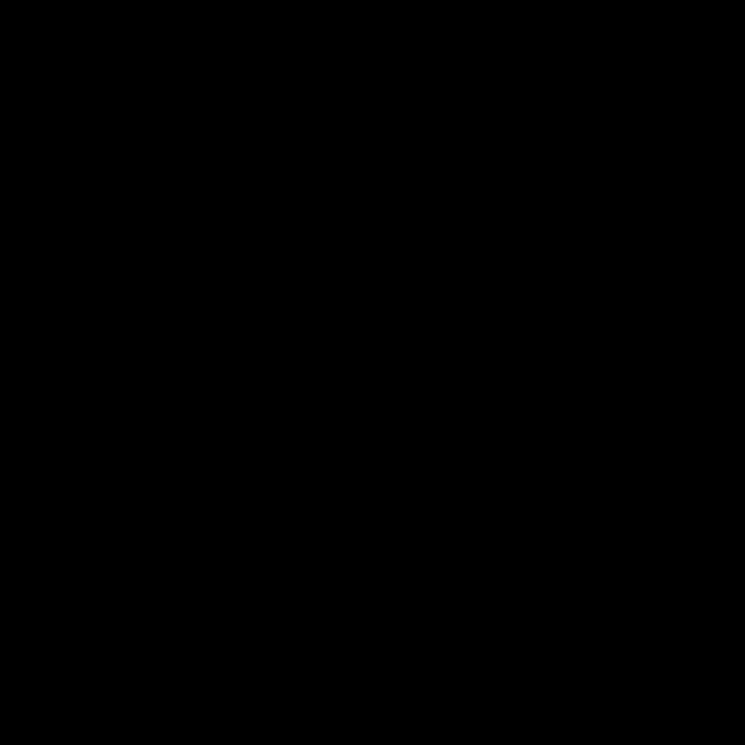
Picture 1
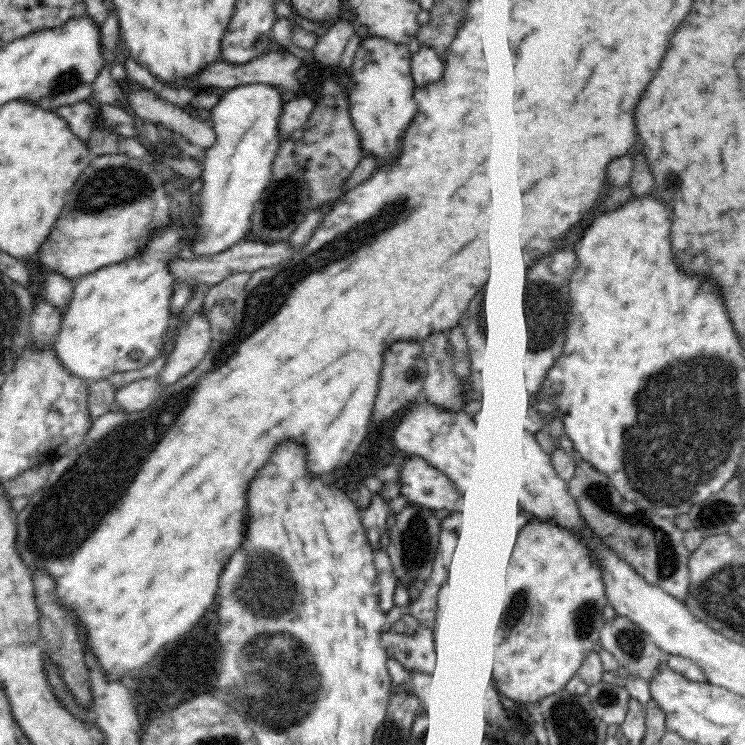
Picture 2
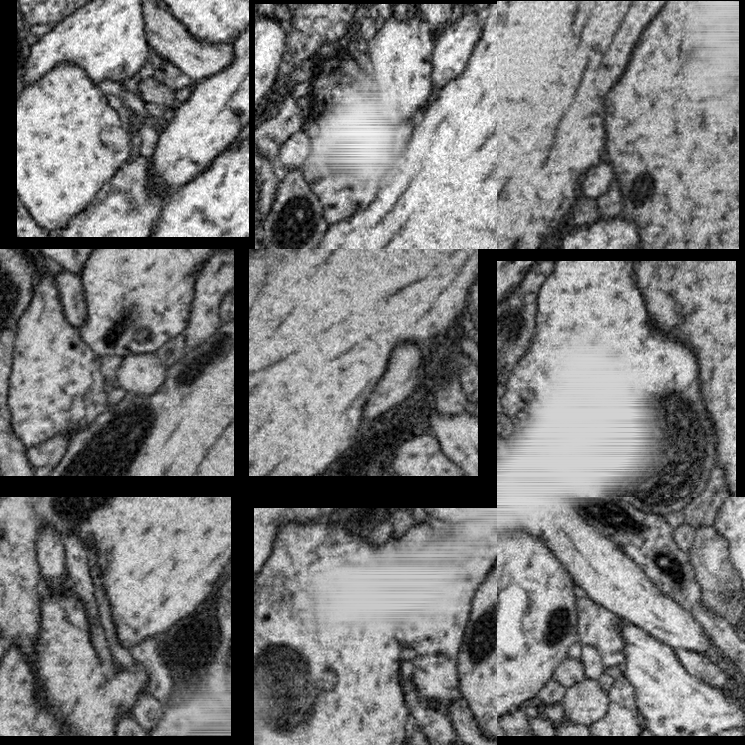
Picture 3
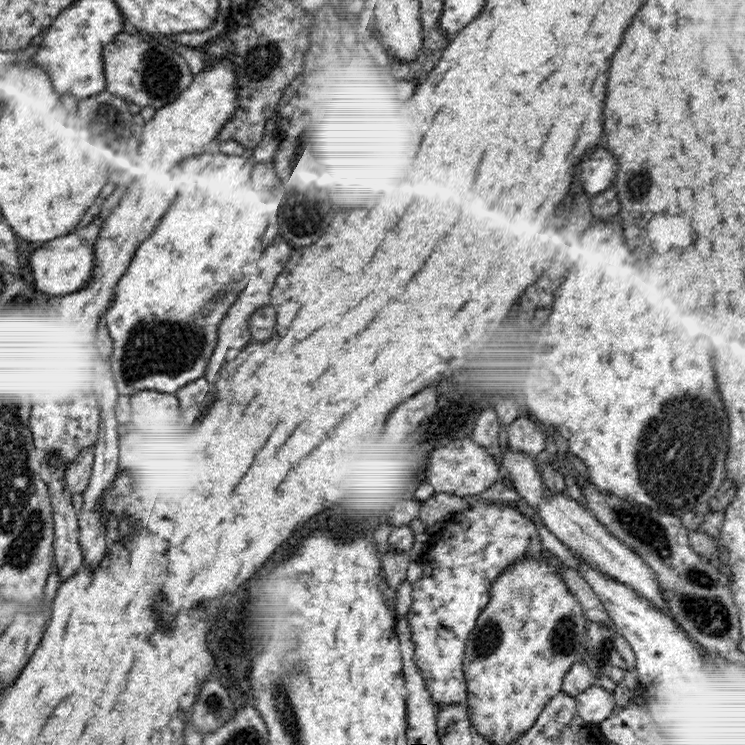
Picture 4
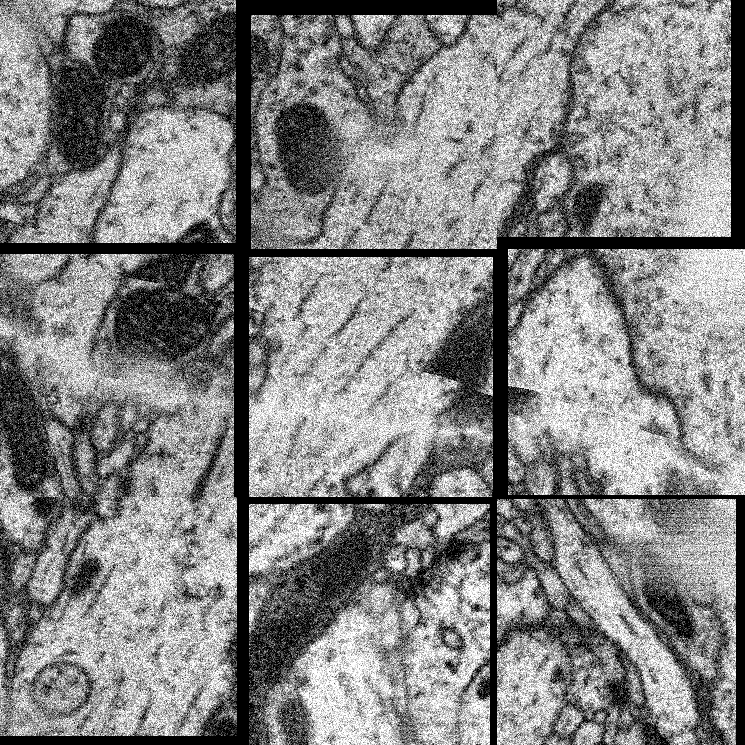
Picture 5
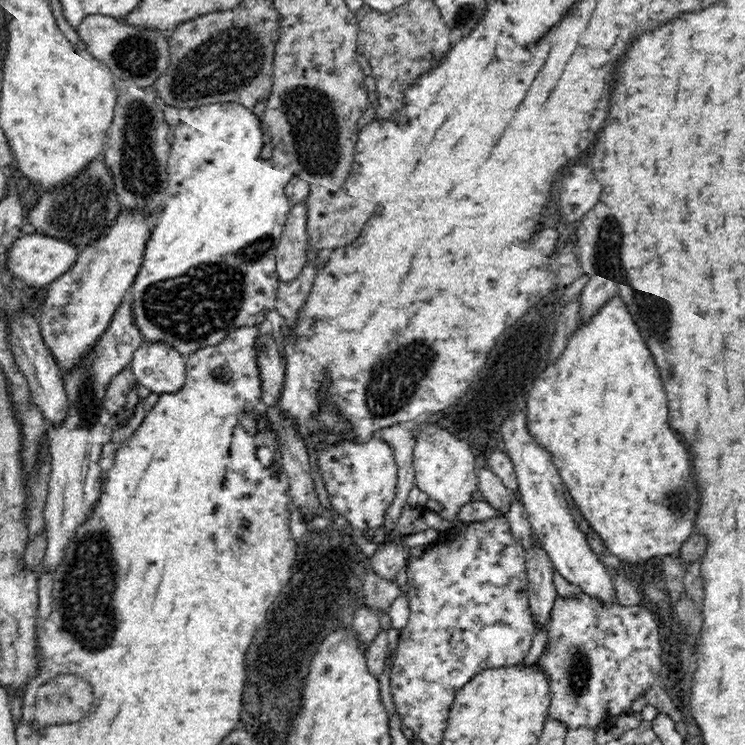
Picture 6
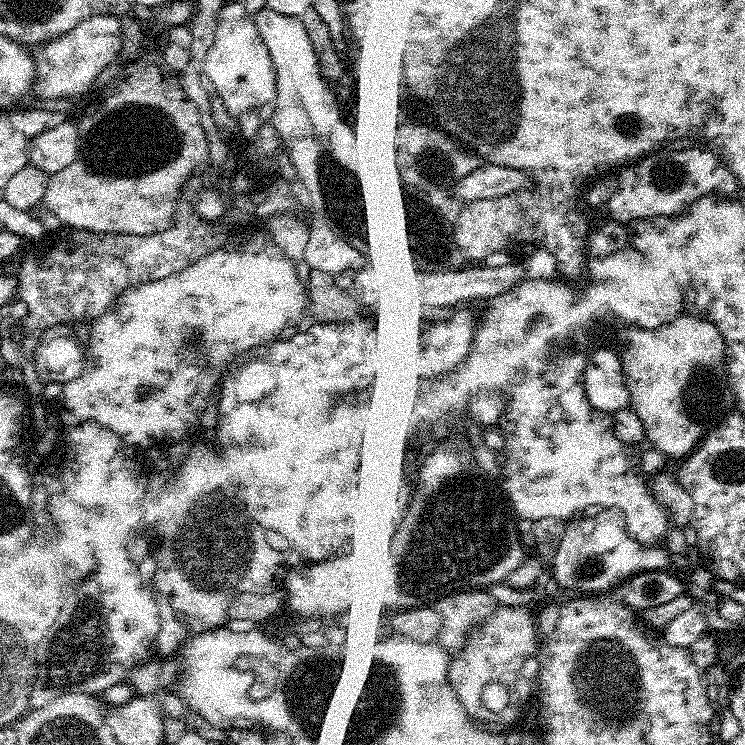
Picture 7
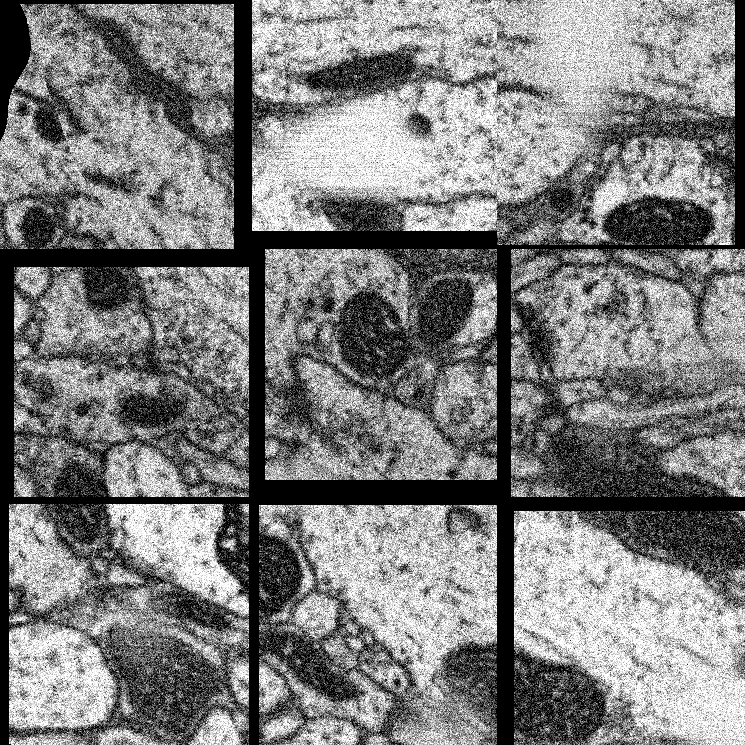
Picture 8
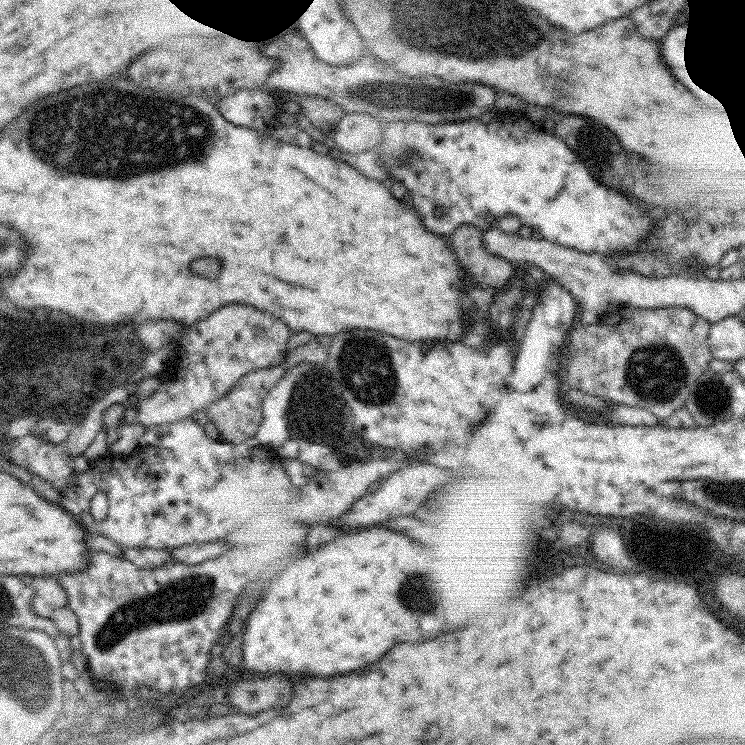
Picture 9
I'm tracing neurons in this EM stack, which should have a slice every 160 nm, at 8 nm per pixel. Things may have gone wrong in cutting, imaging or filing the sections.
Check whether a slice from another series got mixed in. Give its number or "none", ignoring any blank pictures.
7

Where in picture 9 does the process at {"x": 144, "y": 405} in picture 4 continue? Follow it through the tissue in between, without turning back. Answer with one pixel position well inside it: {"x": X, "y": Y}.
{"x": 356, "y": 133}

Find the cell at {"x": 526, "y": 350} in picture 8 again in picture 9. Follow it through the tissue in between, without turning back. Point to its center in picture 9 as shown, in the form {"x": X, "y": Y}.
{"x": 237, "y": 418}

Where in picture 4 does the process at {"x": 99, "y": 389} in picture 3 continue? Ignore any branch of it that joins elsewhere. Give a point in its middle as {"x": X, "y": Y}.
{"x": 65, "y": 416}

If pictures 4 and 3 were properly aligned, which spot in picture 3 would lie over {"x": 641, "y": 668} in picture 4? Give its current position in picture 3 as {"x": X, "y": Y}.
{"x": 624, "y": 672}

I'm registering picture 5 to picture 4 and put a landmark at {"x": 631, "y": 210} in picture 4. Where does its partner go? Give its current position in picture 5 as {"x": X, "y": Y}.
{"x": 588, "y": 211}

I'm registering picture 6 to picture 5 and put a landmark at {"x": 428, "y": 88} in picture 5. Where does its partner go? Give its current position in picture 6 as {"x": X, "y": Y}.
{"x": 437, "y": 74}

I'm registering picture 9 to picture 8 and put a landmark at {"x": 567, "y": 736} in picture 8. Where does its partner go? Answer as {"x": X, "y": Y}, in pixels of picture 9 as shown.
{"x": 47, "y": 105}

